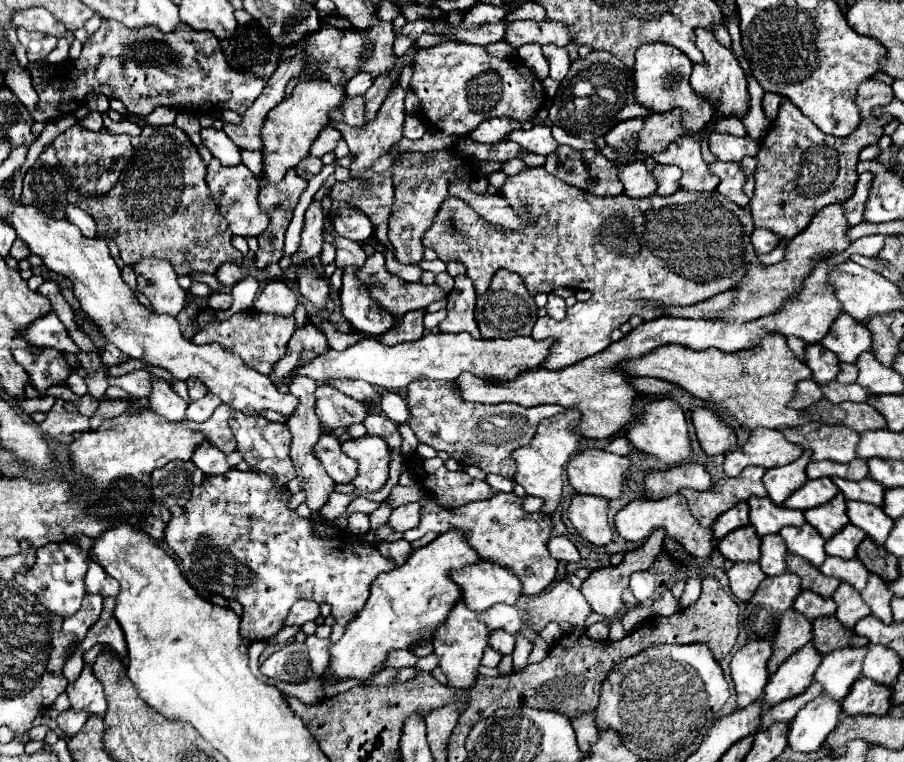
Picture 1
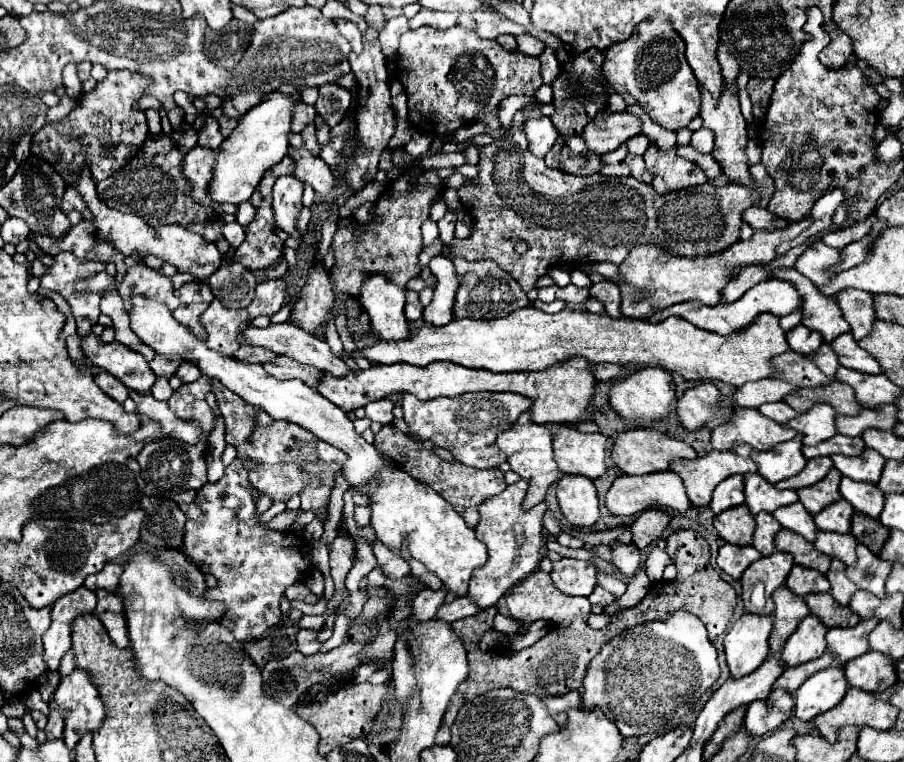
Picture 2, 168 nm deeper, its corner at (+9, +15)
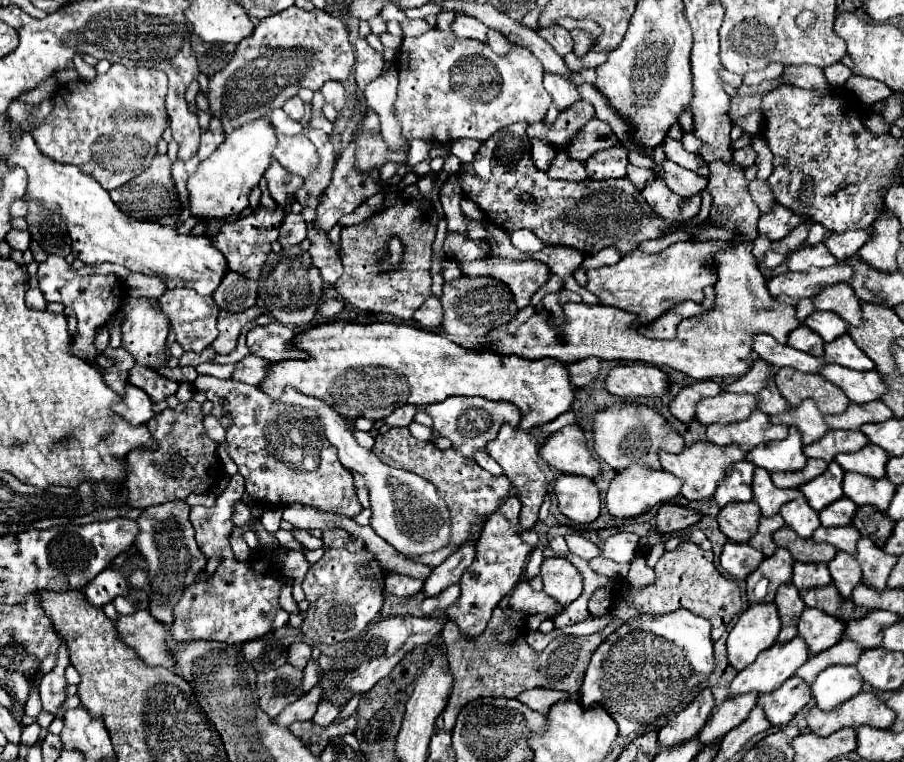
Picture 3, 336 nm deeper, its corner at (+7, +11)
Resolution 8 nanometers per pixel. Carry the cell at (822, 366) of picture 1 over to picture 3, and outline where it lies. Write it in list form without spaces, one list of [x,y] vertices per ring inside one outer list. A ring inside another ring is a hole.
[[[799,325],[795,331],[789,333],[789,339],[787,339],[787,345],[793,347],[793,349],[799,349],[803,353],[809,353],[809,355],[815,355],[815,357],[821,357],[823,355],[823,339],[807,329],[805,325]]]

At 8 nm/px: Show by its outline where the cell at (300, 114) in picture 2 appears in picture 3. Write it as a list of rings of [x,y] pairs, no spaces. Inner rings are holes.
[[[295,95],[295,97],[291,97],[291,99],[287,99],[287,101],[285,101],[283,111],[285,111],[291,119],[299,121],[299,119],[305,115],[305,103]]]

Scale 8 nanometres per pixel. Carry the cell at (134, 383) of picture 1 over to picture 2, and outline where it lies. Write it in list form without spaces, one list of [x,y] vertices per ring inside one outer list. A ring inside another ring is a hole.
[[[157,357],[157,359],[153,359],[151,363],[149,363],[149,367],[155,371],[155,375],[157,377],[171,377],[171,375],[175,375],[175,371],[177,371],[177,367],[181,365],[181,359],[177,359],[175,361],[175,357],[171,357],[171,359],[167,359],[167,357]]]

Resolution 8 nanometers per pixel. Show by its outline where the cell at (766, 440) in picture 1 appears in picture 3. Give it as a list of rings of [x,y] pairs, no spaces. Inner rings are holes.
[[[755,409],[751,417],[727,425],[709,425],[707,427],[707,441],[715,445],[739,445],[745,453],[757,447],[759,443],[779,441],[787,437],[787,427],[771,423],[769,415]]]

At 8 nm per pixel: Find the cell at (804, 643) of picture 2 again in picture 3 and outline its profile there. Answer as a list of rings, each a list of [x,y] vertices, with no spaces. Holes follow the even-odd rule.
[[[807,607],[799,621],[799,635],[807,639],[809,651],[813,655],[833,647],[843,637],[845,621],[839,621],[837,617],[831,617],[819,609]]]

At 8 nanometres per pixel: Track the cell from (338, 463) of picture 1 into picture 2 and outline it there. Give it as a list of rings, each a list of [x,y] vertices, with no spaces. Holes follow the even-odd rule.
[[[211,379],[211,383],[225,419],[225,441],[237,449],[237,457],[249,471],[249,481],[257,491],[271,495],[273,501],[287,501],[293,493],[299,493],[303,489],[303,471],[321,477],[321,481],[333,487],[333,477],[345,463],[343,451],[317,439],[313,433],[301,429],[295,423],[275,421],[263,409],[245,403],[241,397],[221,387],[219,381]]]

